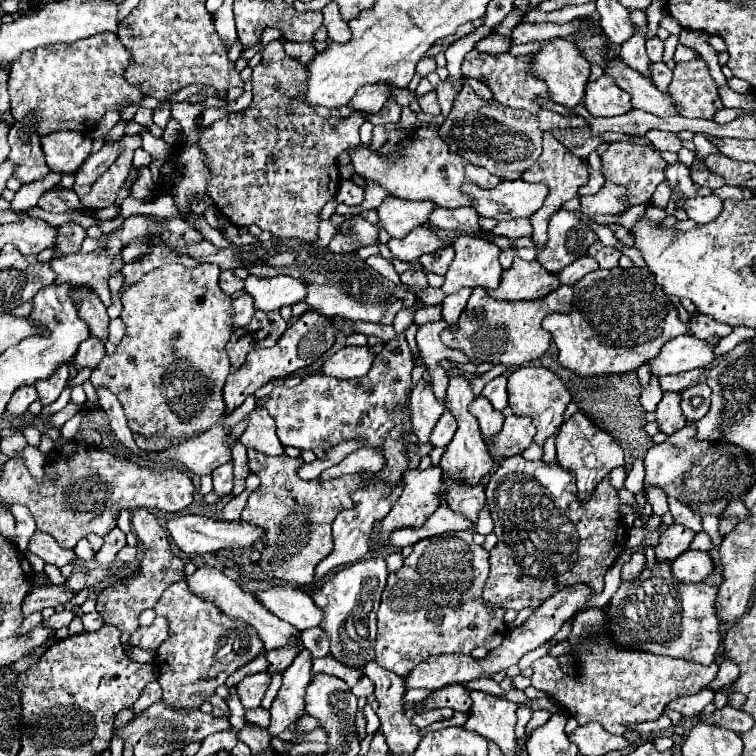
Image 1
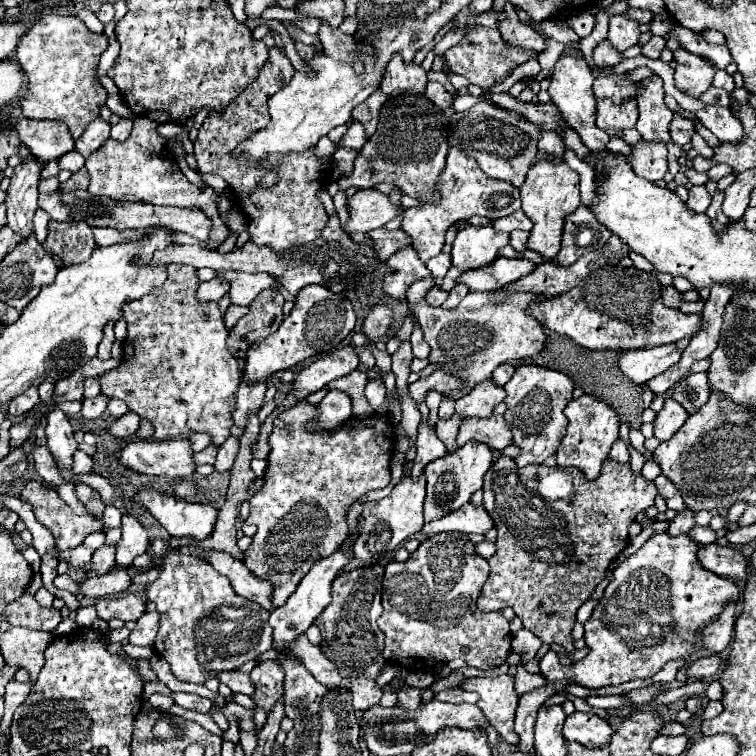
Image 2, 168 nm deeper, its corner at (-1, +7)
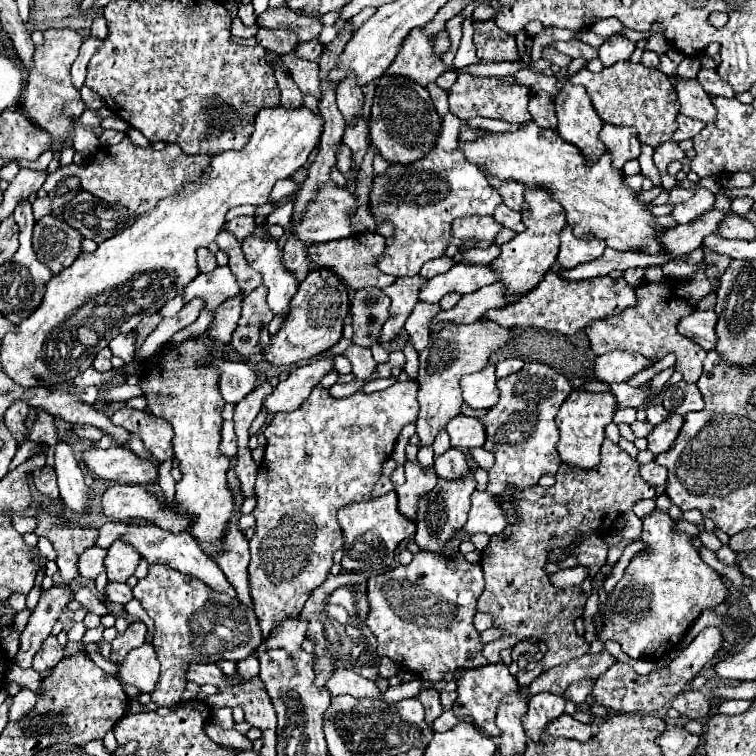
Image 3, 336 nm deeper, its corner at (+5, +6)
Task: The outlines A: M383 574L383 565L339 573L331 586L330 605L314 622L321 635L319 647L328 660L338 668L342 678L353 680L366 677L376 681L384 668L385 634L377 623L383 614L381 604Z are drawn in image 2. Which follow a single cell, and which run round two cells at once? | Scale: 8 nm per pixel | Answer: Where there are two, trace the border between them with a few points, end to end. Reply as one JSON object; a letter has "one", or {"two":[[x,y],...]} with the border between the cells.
{"A":"one"}

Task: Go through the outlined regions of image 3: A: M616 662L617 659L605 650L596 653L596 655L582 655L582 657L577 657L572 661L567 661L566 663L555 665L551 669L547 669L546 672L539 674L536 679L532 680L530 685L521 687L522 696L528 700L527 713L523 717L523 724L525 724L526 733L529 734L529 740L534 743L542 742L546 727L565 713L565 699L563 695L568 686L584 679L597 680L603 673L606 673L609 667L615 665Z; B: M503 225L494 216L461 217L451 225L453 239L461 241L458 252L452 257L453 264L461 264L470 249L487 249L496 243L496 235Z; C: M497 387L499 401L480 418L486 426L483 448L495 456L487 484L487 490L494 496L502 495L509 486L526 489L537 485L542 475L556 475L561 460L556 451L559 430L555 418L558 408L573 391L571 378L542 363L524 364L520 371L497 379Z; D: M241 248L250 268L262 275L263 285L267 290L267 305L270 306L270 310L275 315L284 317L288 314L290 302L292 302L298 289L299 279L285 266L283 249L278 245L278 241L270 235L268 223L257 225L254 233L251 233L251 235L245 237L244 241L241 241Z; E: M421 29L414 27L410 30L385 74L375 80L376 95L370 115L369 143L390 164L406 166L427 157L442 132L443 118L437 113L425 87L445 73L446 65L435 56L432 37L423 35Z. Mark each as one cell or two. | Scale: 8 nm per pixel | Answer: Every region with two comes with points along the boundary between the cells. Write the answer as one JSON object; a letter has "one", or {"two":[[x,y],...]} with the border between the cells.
{"A":{"two":[[562,696],[545,691],[533,694],[528,700]]},"B":"one","C":"one","D":"one","E":{"two":[[384,75],[403,76],[424,88]]}}

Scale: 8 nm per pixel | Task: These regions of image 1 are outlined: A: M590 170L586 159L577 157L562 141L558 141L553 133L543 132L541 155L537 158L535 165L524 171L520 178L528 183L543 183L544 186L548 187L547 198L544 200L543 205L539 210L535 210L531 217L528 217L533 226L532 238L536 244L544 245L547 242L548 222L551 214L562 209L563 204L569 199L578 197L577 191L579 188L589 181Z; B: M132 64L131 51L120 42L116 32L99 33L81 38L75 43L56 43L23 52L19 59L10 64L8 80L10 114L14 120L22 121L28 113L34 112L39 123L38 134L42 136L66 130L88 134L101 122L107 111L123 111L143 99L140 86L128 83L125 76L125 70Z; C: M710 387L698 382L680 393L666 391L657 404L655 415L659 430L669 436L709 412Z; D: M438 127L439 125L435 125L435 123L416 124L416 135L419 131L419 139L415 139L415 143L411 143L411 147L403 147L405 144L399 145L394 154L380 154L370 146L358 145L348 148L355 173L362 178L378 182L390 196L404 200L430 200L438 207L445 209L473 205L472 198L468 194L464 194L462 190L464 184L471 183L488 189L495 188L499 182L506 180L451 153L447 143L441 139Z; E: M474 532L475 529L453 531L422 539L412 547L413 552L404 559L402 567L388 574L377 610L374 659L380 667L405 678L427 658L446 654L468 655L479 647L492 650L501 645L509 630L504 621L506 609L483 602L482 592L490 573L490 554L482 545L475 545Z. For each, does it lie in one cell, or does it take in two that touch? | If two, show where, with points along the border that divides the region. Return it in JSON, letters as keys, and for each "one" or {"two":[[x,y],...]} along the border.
{"A":"one","B":"one","C":{"two":[[680,393],[679,405],[682,415],[688,423]]},"D":"one","E":"one"}

